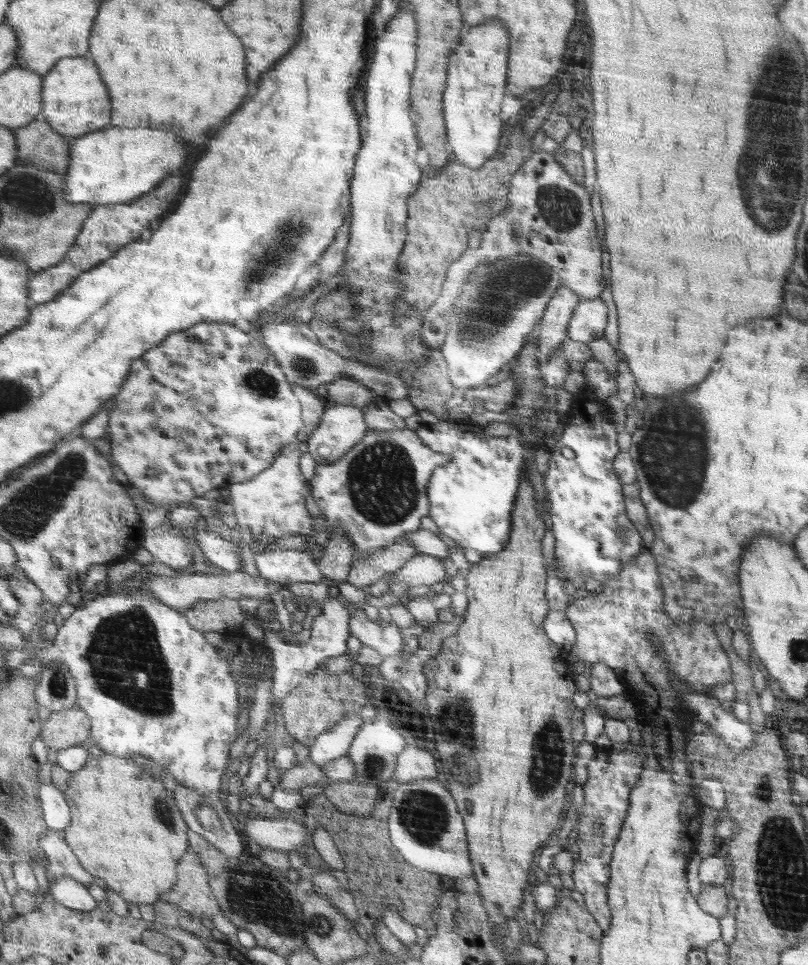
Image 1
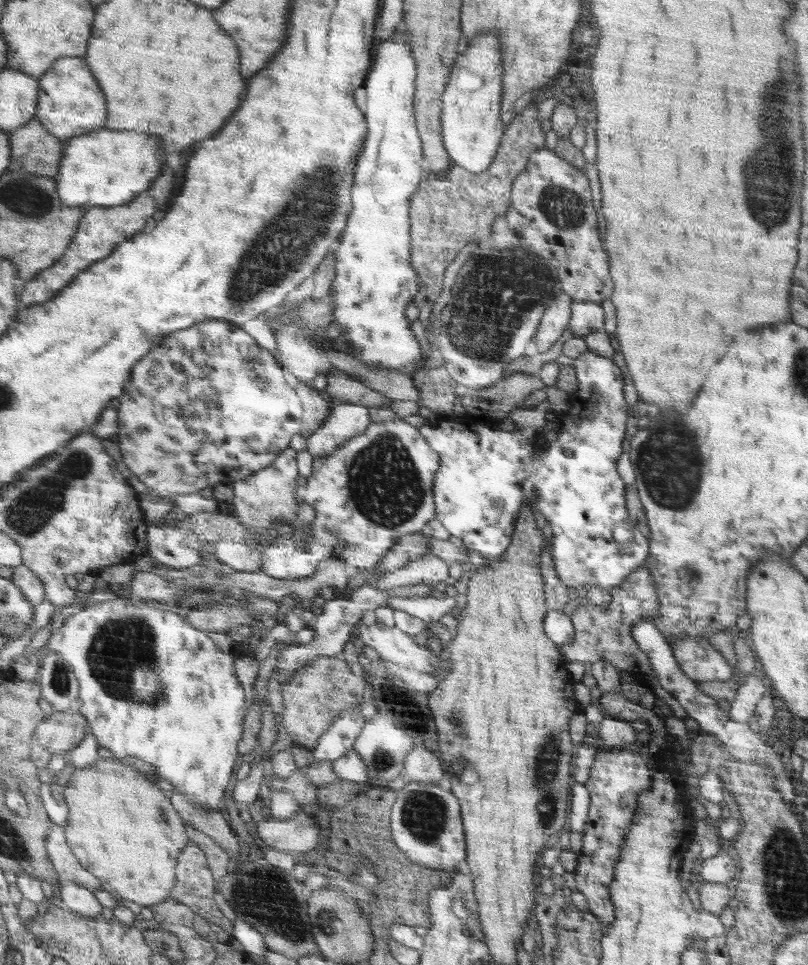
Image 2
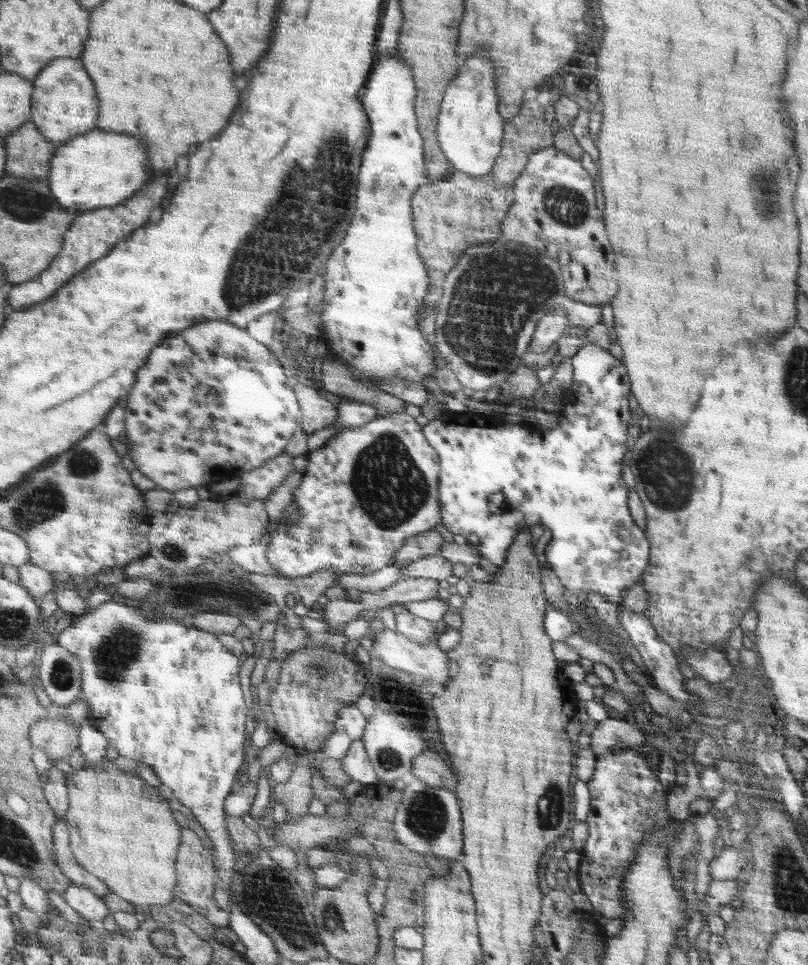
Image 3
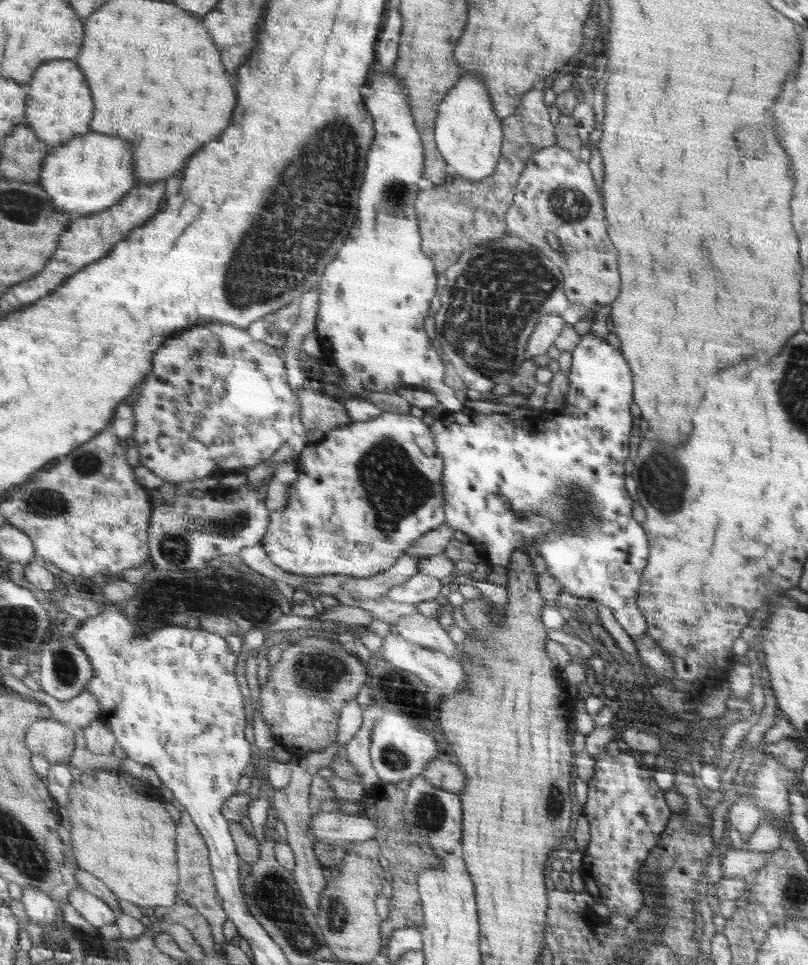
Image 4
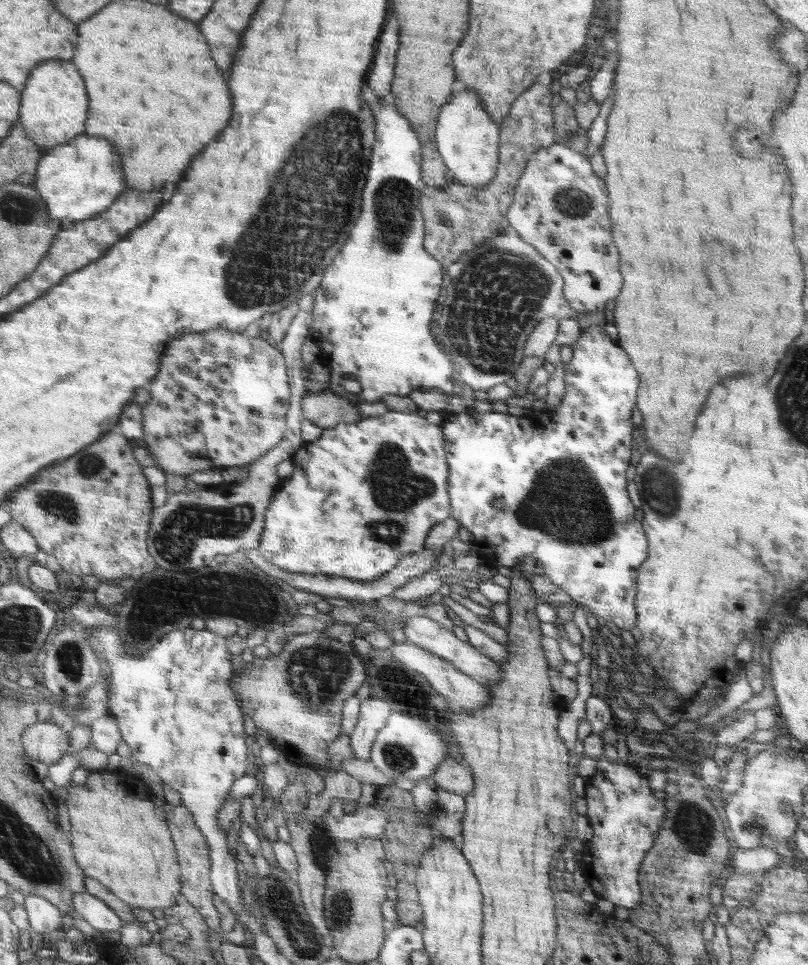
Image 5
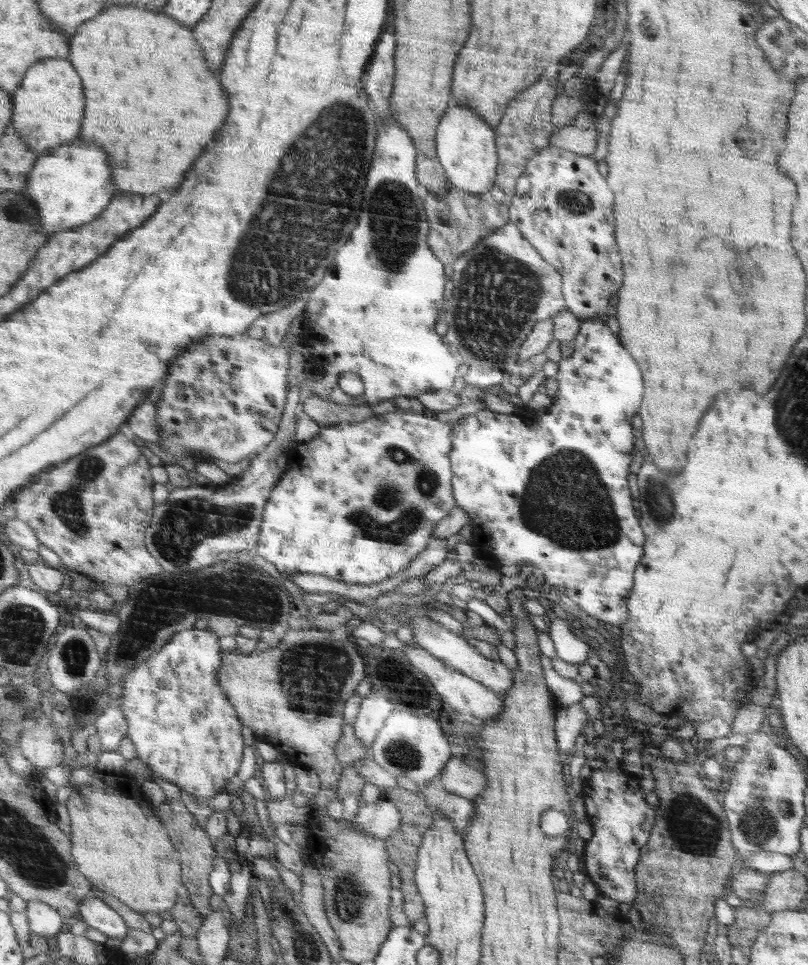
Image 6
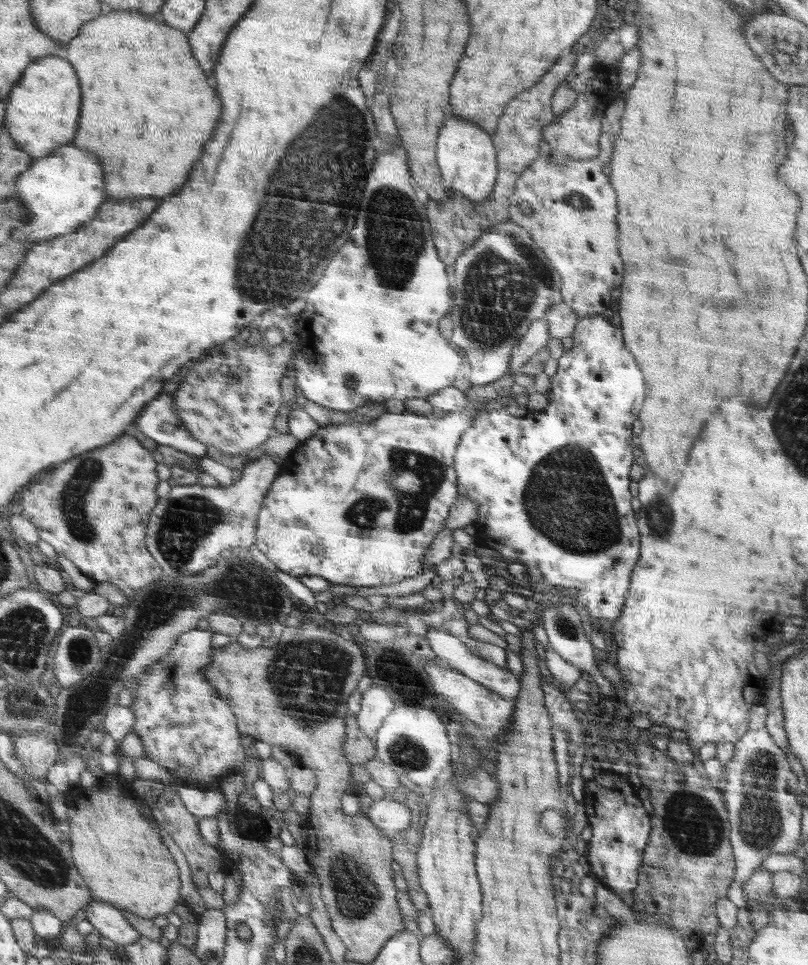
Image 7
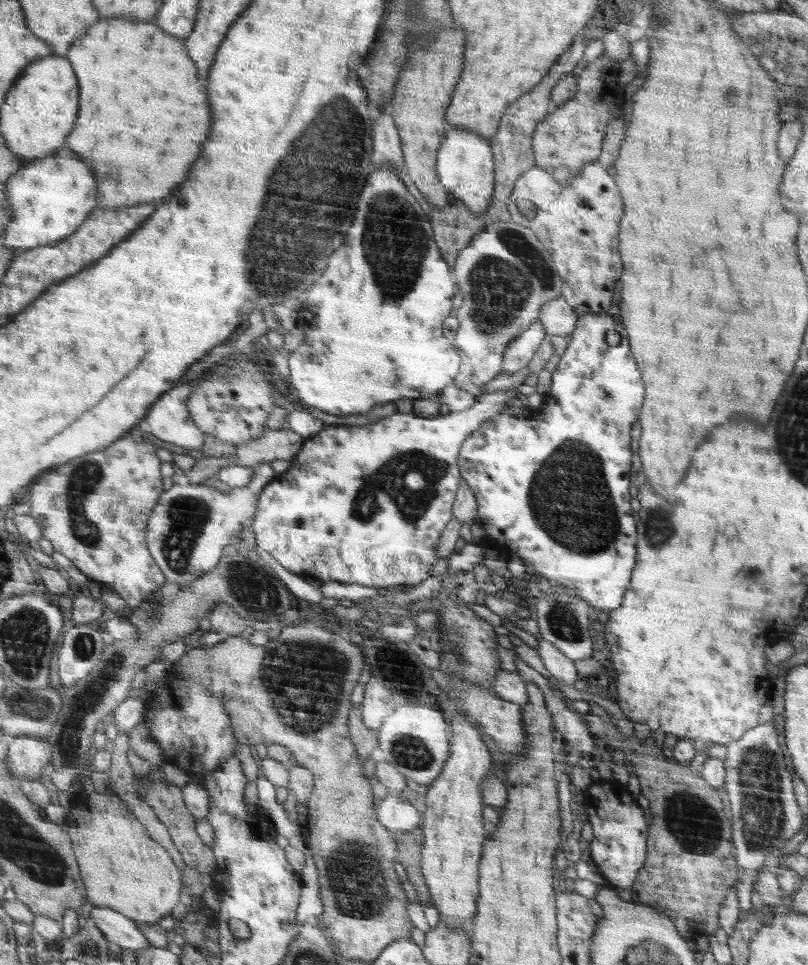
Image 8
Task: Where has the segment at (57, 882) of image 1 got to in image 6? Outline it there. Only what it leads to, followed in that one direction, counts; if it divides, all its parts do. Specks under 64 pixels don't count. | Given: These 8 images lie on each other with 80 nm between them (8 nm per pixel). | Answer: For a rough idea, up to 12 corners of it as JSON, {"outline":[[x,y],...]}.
{"outline":[[105,900],[82,904],[83,921],[108,937],[123,939],[132,930]]}

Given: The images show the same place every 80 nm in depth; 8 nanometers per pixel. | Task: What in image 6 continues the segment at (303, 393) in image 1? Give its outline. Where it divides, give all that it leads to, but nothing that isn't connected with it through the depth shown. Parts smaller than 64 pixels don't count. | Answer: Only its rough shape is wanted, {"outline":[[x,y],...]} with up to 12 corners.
{"outline":[[318,396],[301,410],[320,429],[362,422],[376,415],[373,406],[340,406]]}

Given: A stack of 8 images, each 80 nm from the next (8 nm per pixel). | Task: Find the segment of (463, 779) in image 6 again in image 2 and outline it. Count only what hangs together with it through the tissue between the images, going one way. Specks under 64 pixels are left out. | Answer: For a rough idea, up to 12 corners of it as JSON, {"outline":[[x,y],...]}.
{"outline":[[434,750],[408,752],[401,779],[437,783],[444,774]]}

